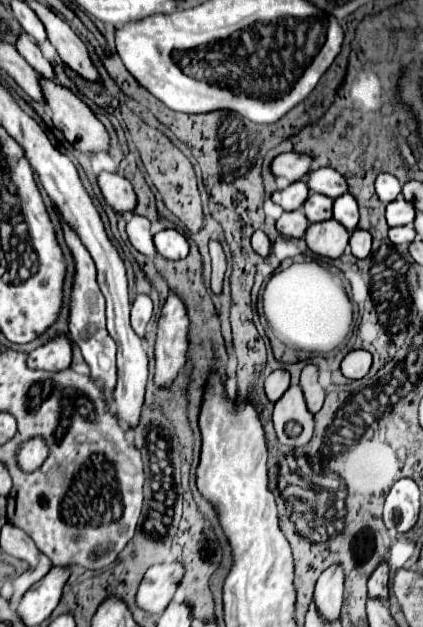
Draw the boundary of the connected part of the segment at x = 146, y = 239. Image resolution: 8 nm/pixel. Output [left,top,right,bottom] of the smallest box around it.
[127,215,157,257]

